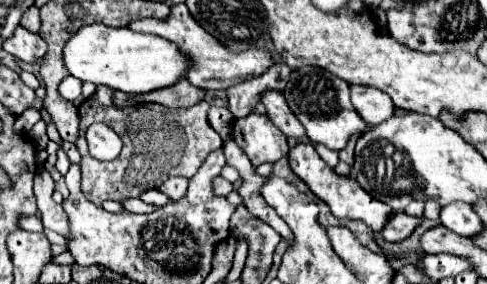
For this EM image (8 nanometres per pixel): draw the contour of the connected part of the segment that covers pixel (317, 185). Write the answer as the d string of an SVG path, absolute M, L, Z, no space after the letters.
M301 143L297 147L293 147L289 151L289 163L291 169L309 185L309 189L331 207L331 213L337 219L361 219L365 221L373 231L383 231L383 227L387 225L387 221L395 215L393 209L389 209L389 205L377 201L375 197L371 197L365 189L361 189L361 185L357 183L357 179L353 177L345 177L345 175L337 175L313 149L311 143Z

